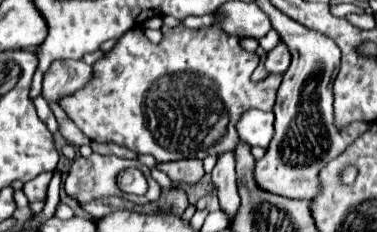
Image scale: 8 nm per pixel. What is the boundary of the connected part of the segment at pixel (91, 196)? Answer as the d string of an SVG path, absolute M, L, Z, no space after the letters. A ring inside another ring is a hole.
M92 154L92 156L88 156L88 158L78 156L78 158L74 160L74 164L72 164L72 168L70 168L68 178L64 180L64 188L66 188L66 192L68 192L74 200L78 200L78 202L90 202L90 200L96 200L96 198L102 198L102 196L124 196L124 198L128 198L128 200L132 200L132 202L136 202L136 204L146 204L146 202L152 202L154 198L158 198L158 194L160 194L158 182L150 176L150 168L146 168L146 166L140 164L138 160L126 160L126 158L118 158L118 156L100 156L100 154ZM130 166L140 168L140 170L144 172L146 180L148 180L148 192L146 192L144 196L124 194L124 192L120 192L120 188L118 188L118 184L116 184L118 172L120 172L120 170L126 170L126 168L130 168Z

